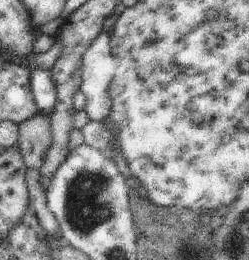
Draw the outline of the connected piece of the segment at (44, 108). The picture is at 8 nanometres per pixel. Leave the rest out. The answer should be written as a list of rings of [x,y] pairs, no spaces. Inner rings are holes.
[[[42,67],[30,68],[30,86],[38,109],[38,114],[48,117],[54,112],[57,103],[56,81],[51,69]]]

